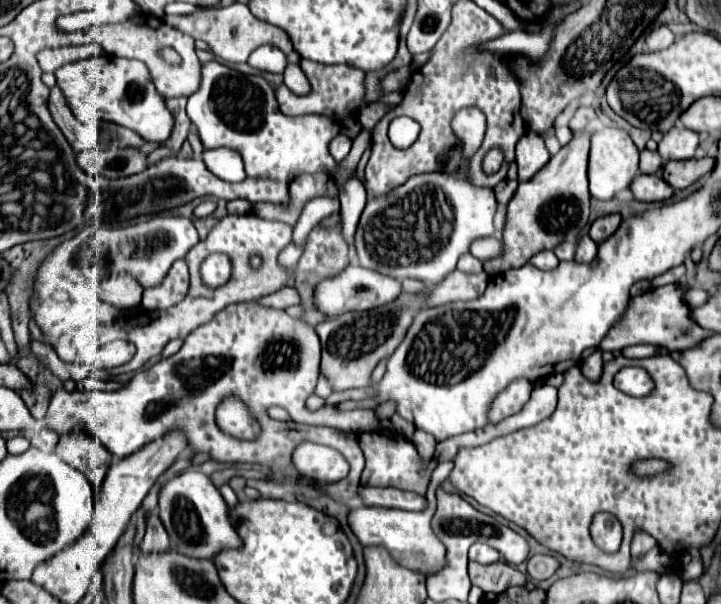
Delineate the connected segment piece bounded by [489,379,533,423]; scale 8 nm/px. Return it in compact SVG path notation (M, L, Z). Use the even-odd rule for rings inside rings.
M515 379L497 399L493 399L493 407L489 407L489 423L499 423L509 415L521 411L521 407L529 401L531 383L527 379Z

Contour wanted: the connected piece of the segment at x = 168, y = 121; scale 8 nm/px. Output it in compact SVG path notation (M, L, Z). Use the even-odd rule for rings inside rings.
M99 55L75 63L67 63L61 69L55 71L57 85L63 91L71 111L77 119L105 119L123 127L133 129L139 133L145 141L157 141L163 143L173 129L173 115L165 105L165 99L157 93L149 69L141 61L129 61L119 59L113 55ZM71 77L81 77L79 83L79 99L71 101Z

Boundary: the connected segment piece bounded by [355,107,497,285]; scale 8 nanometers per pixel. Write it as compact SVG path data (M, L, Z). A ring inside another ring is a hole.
M475 107L465 108L455 114L451 127L463 149L461 169L457 173L415 175L391 193L367 201L355 233L357 261L361 267L393 279L419 279L433 285L441 283L455 269L457 259L469 251L471 241L493 235L495 193L489 187L475 187L467 179L467 161L482 143L486 117Z

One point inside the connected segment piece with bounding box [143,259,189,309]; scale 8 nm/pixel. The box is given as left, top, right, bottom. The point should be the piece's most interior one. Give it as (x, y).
(174, 288)

